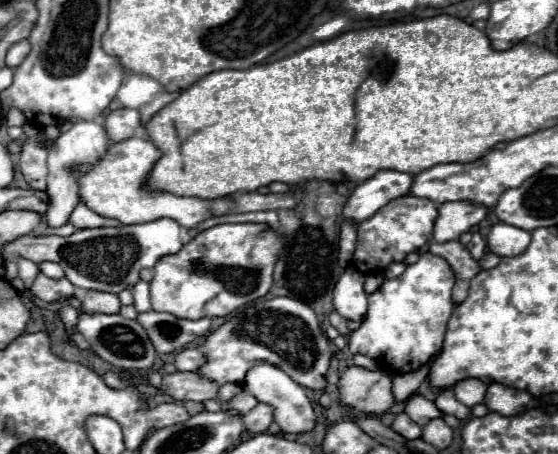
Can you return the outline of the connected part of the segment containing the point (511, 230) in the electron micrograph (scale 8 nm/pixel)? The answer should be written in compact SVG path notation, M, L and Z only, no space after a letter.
M496 223L488 233L488 249L500 257L520 255L528 247L528 243L530 233L508 223Z

